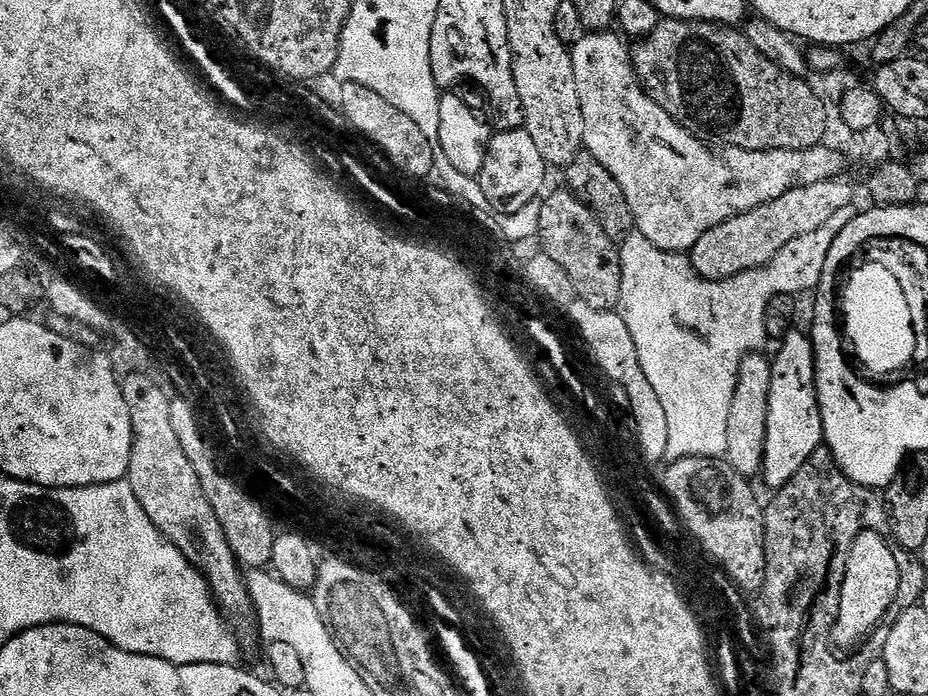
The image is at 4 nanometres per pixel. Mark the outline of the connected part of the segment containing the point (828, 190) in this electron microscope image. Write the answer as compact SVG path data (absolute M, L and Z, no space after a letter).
M844 178L827 180L826 182L814 182L814 186L802 186L782 194L782 198L774 198L774 202L766 202L749 212L738 214L702 234L696 245L690 249L692 265L696 267L696 273L706 280L725 280L731 276L737 276L743 272L749 272L771 262L784 246L790 244L796 238L810 234L818 230L823 223L830 219L842 206L853 203L852 188L844 181Z

